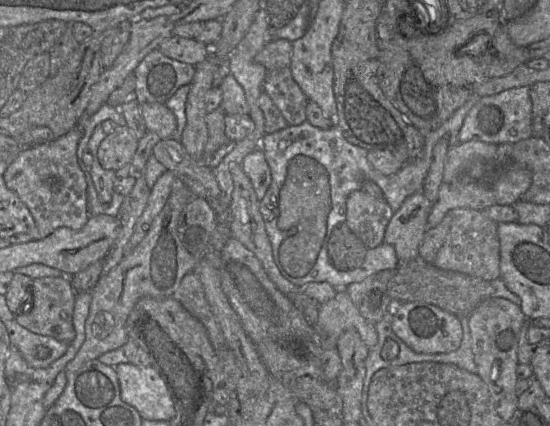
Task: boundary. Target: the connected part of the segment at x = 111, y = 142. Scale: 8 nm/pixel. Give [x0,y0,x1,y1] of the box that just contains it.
[97,125,139,171]

